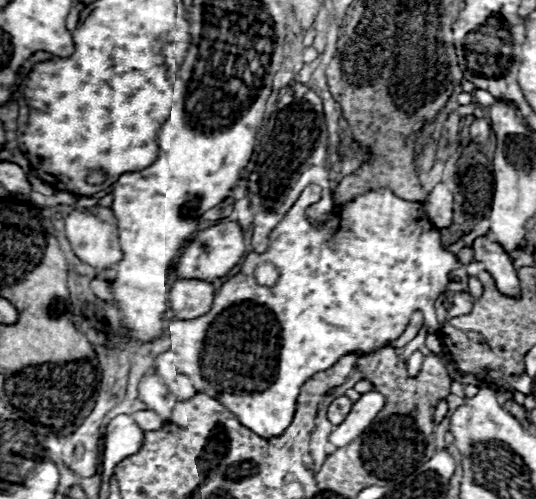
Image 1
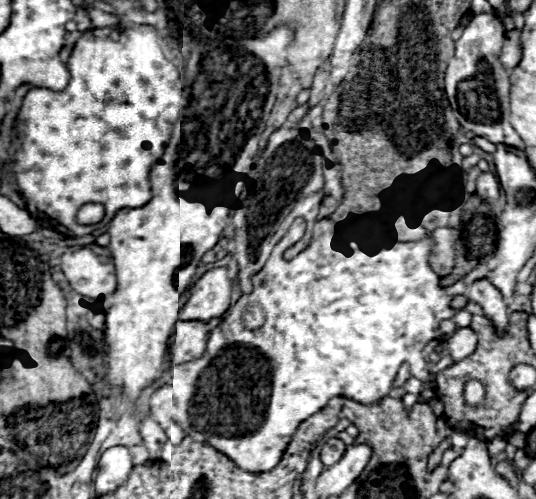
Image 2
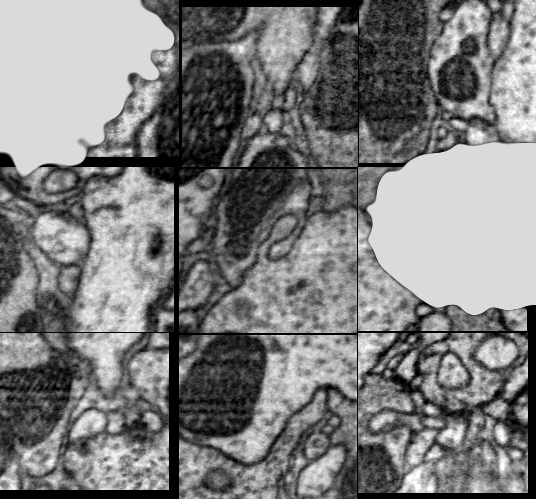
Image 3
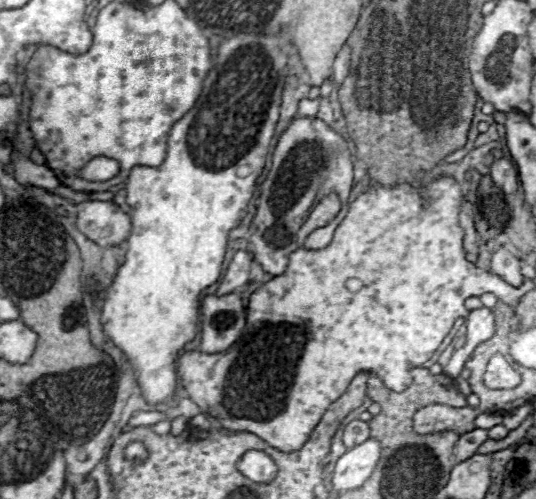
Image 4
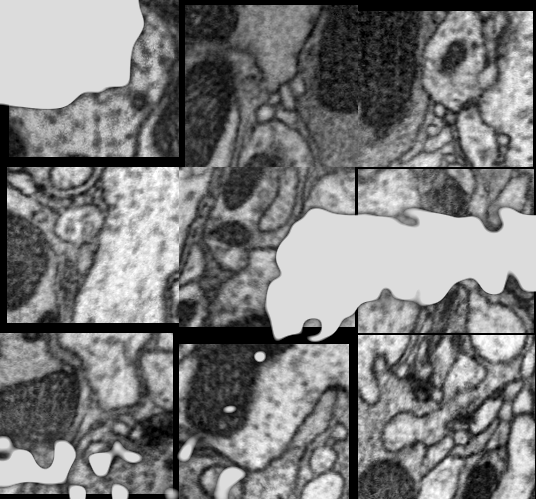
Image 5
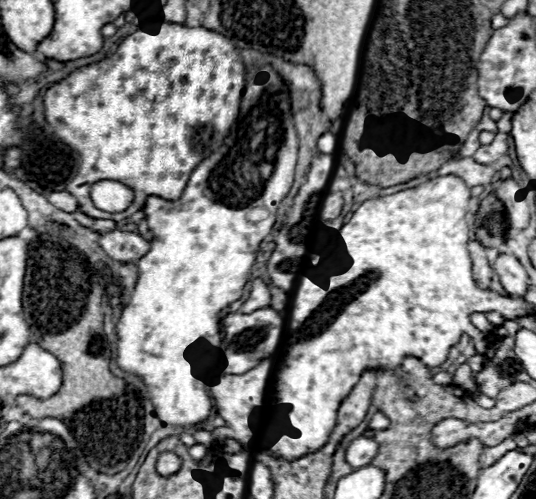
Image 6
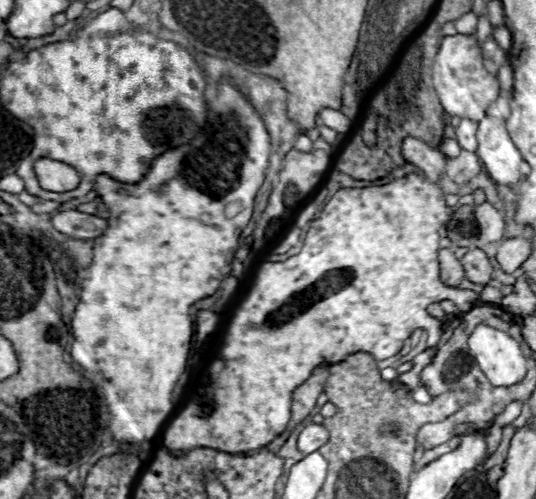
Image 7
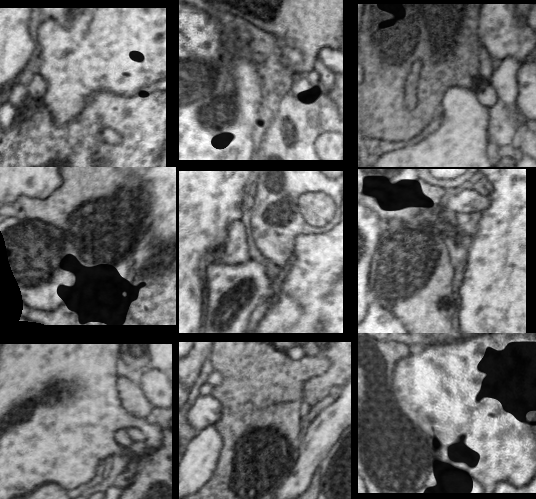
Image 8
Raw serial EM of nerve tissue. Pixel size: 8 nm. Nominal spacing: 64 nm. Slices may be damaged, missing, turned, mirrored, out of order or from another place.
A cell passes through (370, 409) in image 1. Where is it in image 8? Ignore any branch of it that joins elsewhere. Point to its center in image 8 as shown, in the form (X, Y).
(198, 467)

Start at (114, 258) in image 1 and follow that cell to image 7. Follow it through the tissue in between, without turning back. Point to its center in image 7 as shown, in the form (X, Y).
(75, 224)

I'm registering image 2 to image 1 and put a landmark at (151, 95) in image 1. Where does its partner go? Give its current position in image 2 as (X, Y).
(146, 131)

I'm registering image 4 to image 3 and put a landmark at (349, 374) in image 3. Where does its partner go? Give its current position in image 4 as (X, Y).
(390, 362)

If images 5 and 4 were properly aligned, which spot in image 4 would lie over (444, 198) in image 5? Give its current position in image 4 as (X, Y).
(487, 208)

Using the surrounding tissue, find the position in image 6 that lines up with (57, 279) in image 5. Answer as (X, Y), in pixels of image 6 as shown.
(103, 300)

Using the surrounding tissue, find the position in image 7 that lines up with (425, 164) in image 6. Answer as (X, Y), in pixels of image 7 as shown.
(399, 167)

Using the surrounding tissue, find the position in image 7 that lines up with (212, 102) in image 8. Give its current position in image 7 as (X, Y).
(205, 158)

